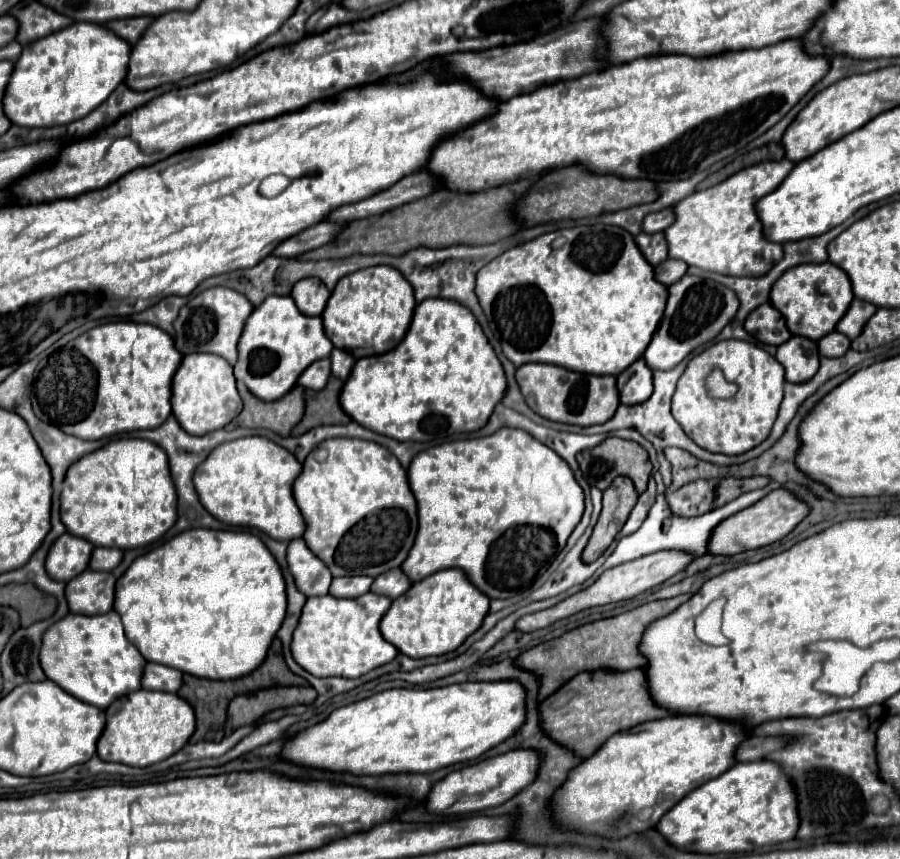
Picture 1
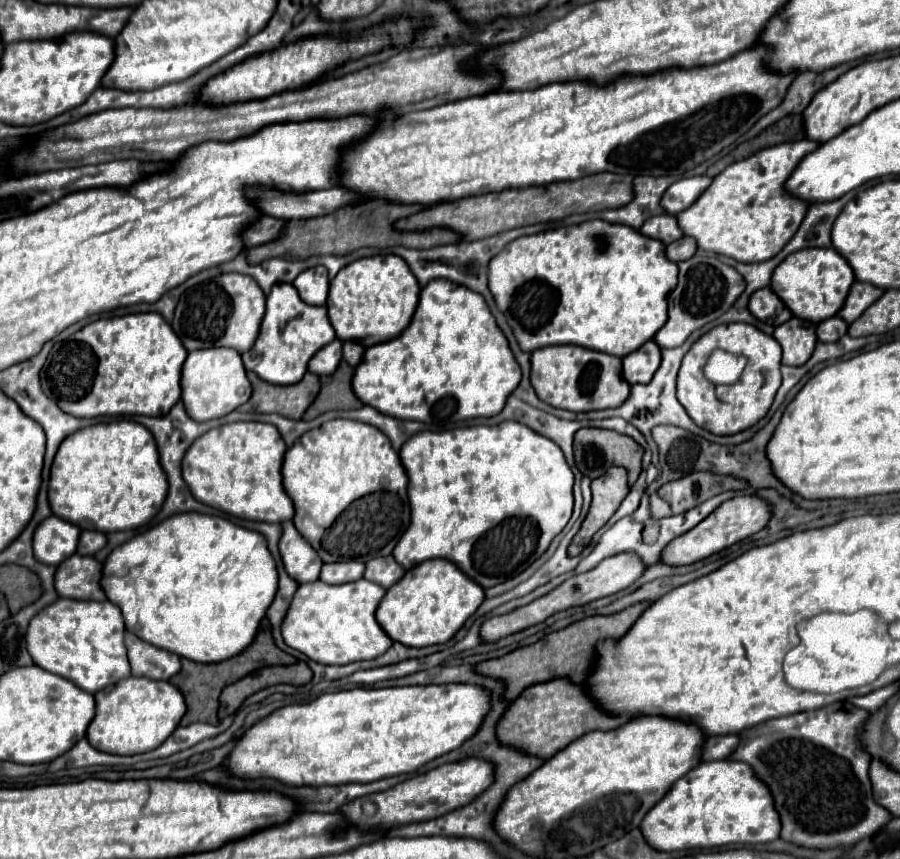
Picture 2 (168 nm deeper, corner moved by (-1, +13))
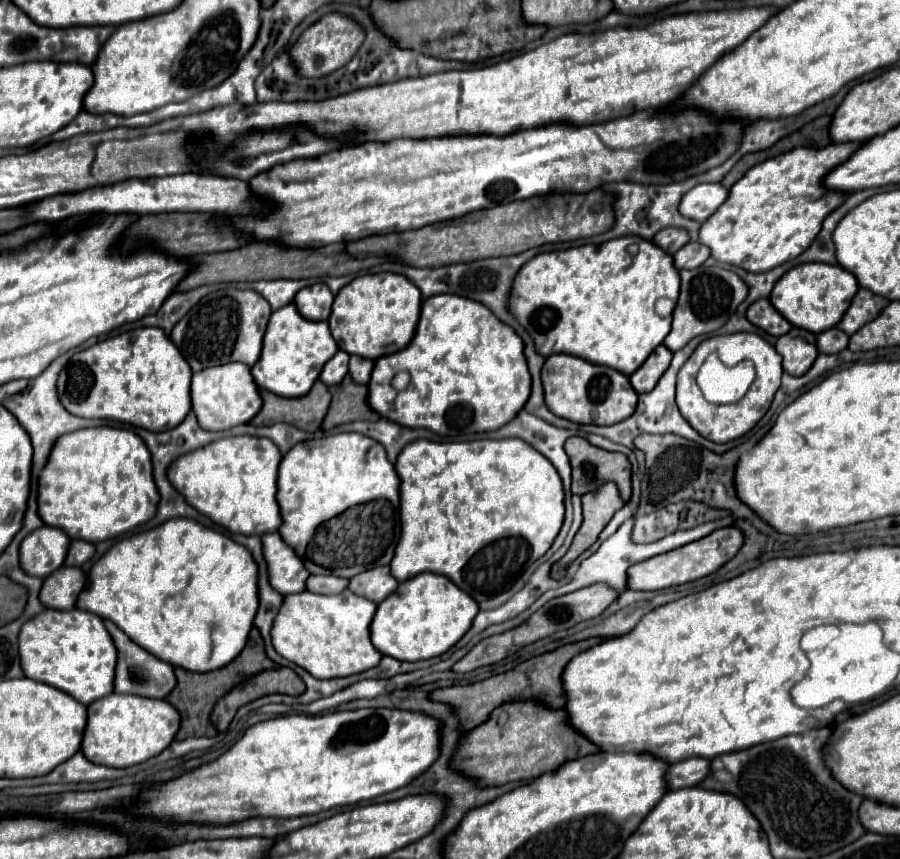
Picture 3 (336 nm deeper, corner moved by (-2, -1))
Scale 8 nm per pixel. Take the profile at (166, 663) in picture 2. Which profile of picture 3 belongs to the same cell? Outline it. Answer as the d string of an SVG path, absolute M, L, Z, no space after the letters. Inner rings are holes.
M109 619L105 621L107 631L113 637L113 643L117 647L119 659L117 659L117 669L115 669L115 693L131 693L131 695L141 695L141 697L153 697L153 699L165 699L169 691L175 687L175 673L173 665L157 659L155 655L147 653L143 647L133 643L115 623Z

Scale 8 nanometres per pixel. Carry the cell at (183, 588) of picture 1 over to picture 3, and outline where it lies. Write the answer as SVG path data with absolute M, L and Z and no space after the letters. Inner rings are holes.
M181 517L117 541L93 565L87 587L77 599L77 607L93 611L103 619L109 617L129 639L135 639L139 647L151 651L151 655L187 671L207 673L229 665L245 647L253 627L255 607L259 607L255 579L259 579L259 567L243 545L197 521Z

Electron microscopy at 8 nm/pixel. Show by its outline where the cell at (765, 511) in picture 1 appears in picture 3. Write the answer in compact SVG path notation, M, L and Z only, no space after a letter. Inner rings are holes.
M723 527L713 531L711 535L693 541L689 545L683 545L679 549L673 549L669 553L651 557L643 563L635 563L635 567L631 567L629 573L629 589L637 589L637 591L657 591L657 589L665 589L665 587L673 587L673 585L681 585L687 581L695 581L701 579L705 575L715 573L723 563L727 563L729 559L735 557L735 553L741 549L743 545L743 533L737 527Z

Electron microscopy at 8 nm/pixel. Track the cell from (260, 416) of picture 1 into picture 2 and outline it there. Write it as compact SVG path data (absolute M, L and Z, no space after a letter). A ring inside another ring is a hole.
M248 373L252 383L252 397L244 405L246 409L258 413L280 413L290 419L302 419L304 411L316 399L320 391L320 379L314 373L306 373L306 377L296 385L272 385L256 377L256 373Z

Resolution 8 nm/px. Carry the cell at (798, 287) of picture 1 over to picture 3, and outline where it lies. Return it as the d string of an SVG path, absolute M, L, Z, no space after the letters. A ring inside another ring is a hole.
M805 263L797 265L791 271L787 271L773 287L771 291L771 305L795 327L811 331L811 333L823 333L839 323L843 313L847 311L851 299L855 297L859 285L855 275L845 271L839 265L827 265L827 263Z

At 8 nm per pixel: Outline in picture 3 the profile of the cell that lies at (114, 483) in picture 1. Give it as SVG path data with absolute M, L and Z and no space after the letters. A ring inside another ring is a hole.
M91 427L91 429L79 429L69 435L63 435L55 443L51 457L39 475L37 503L39 503L39 517L43 519L43 523L57 527L65 533L91 533L93 537L71 537L71 539L83 539L89 543L115 539L147 523L149 519L155 517L159 499L161 497L153 481L151 453L145 441L127 429Z

